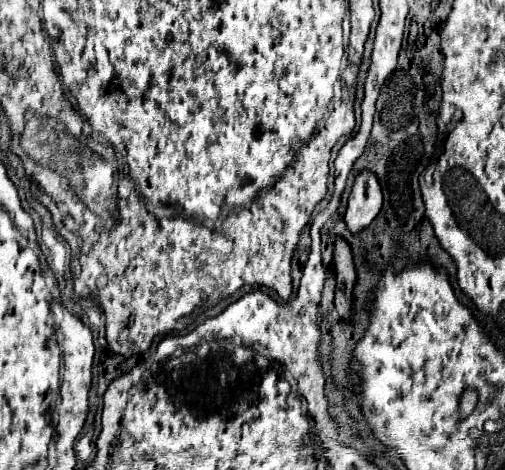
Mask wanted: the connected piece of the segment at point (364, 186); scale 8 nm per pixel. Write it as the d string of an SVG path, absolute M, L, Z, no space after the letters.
M362 173L354 181L354 189L348 199L344 215L346 227L352 235L358 235L370 227L382 207L382 189L374 173Z

